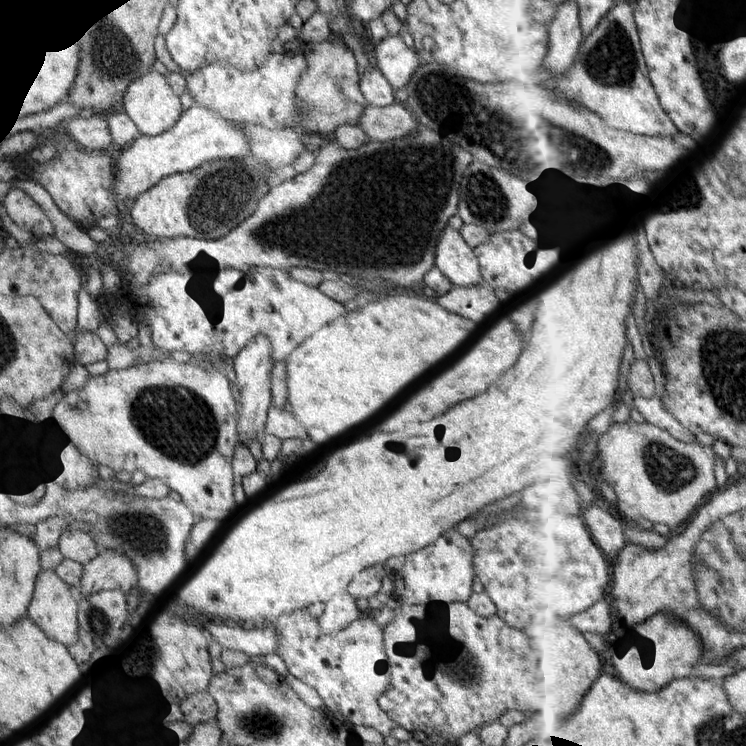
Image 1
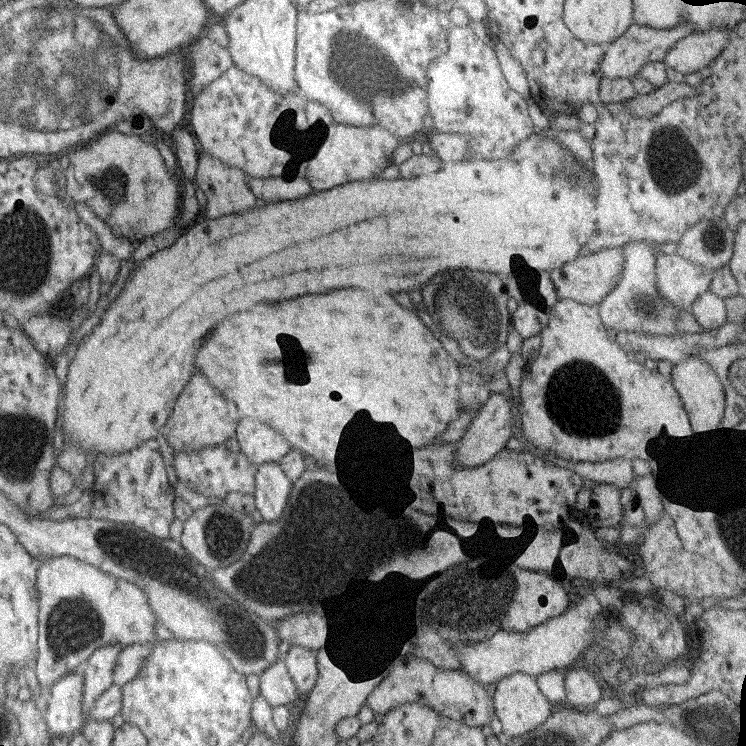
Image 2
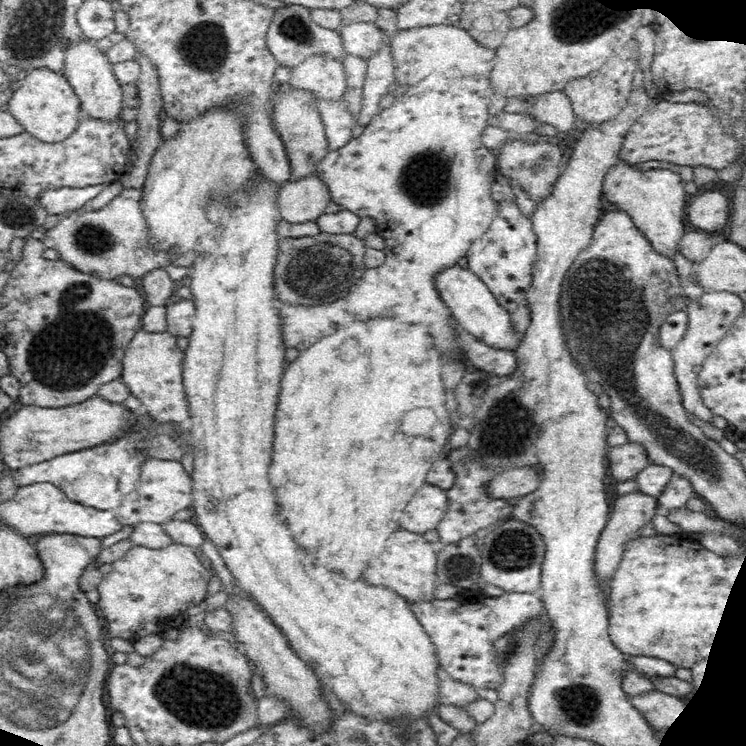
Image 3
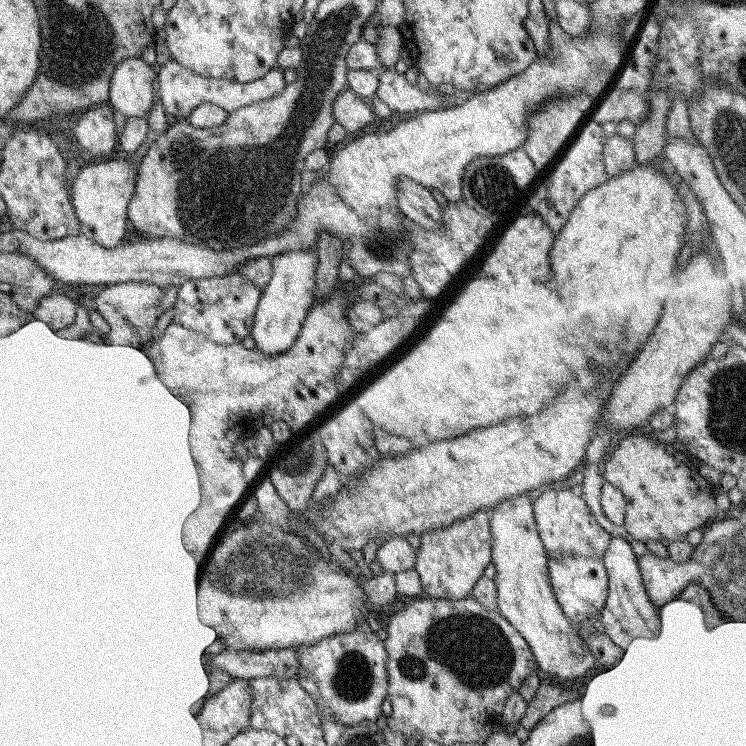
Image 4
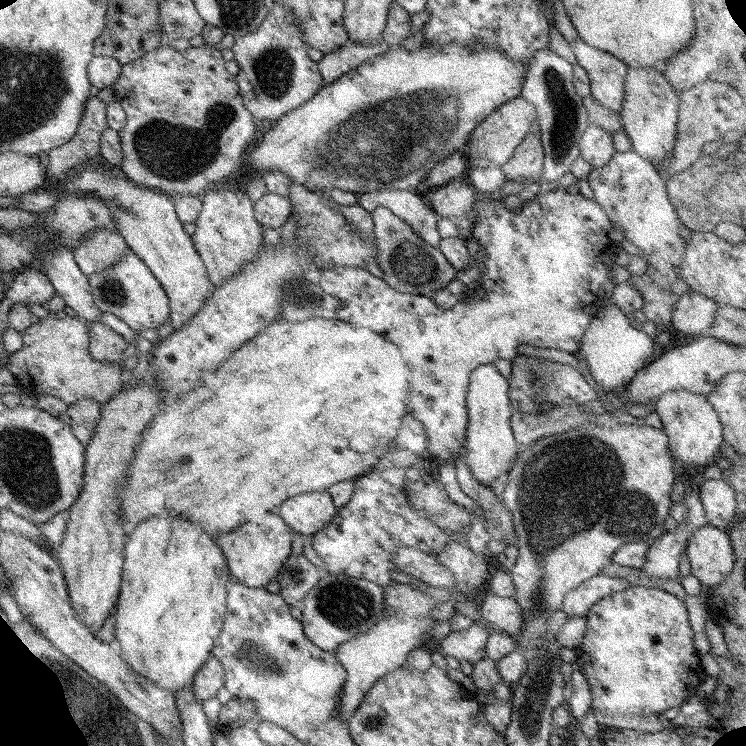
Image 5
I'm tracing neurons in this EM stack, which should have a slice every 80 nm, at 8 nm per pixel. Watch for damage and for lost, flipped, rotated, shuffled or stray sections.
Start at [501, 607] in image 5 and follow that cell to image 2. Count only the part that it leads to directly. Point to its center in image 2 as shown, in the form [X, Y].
[306, 628]

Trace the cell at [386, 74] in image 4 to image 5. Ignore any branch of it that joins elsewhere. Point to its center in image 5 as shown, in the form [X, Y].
[466, 645]

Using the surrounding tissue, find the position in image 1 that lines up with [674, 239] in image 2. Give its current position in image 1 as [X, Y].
[133, 605]

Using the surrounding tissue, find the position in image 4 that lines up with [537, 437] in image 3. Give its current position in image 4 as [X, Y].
[373, 209]

